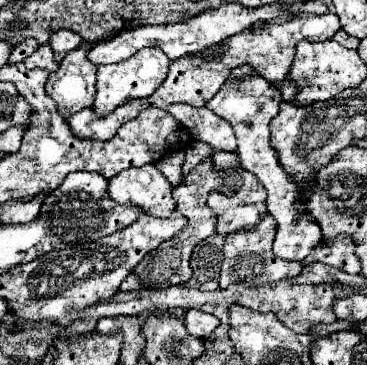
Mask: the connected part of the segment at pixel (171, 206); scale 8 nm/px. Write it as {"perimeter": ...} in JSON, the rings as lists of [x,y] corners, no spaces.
{"perimeter":[[[146,164],[120,172],[116,180],[110,180],[108,192],[112,200],[120,204],[134,202],[150,216],[168,218],[170,212],[176,210],[176,202],[172,198],[172,184],[156,168],[156,164]]]}

